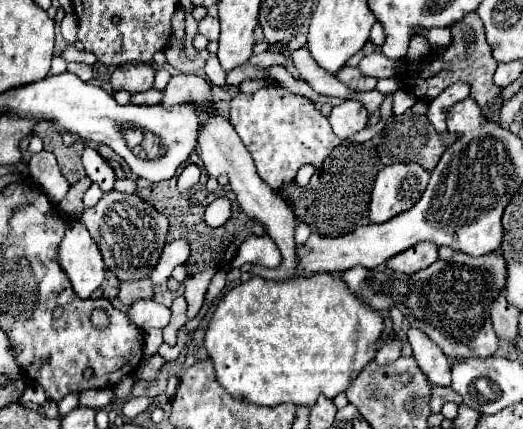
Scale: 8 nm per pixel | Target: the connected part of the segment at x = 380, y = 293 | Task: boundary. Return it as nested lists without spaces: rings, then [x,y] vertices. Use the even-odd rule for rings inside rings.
[[[455,251],[451,259],[439,259],[427,269],[411,275],[363,267],[337,271],[333,275],[337,275],[365,305],[375,311],[389,311],[393,297],[395,307],[405,315],[411,327],[429,335],[449,359],[471,355],[489,357],[497,351],[499,341],[491,325],[489,311],[497,295],[501,295],[507,285],[507,261],[501,251],[481,257]]]

